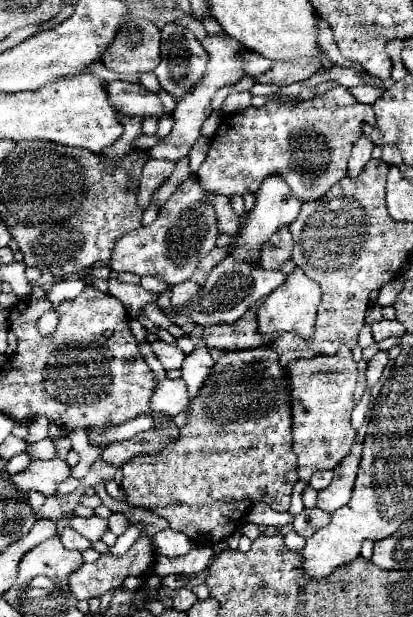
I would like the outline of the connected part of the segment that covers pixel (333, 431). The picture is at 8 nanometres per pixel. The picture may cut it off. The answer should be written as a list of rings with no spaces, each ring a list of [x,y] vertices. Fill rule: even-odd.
[[[342,347],[336,355],[320,355],[314,359],[298,359],[288,363],[288,383],[292,393],[292,419],[294,419],[294,453],[298,457],[298,479],[310,479],[316,471],[334,469],[352,449],[356,431],[350,425],[350,415],[354,409],[354,389],[356,389],[356,363],[352,361],[352,351]]]

